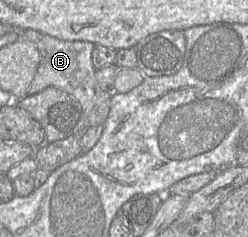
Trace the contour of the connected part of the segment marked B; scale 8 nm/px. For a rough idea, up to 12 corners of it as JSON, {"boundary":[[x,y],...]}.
{"boundary":[[34,29],[34,95],[60,88],[81,104],[89,126],[104,124],[112,92],[92,63],[94,44]]}

